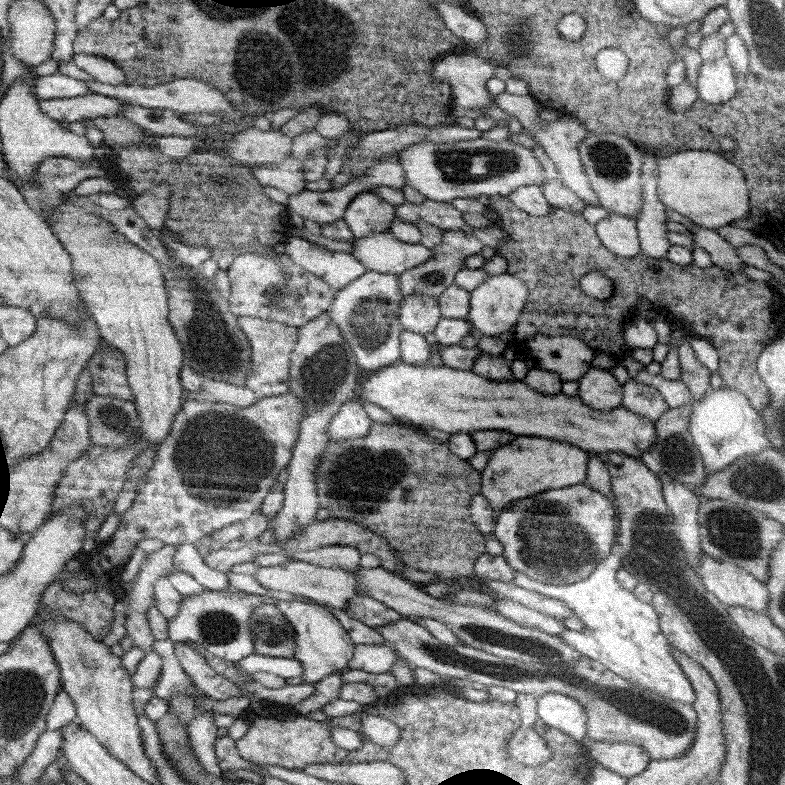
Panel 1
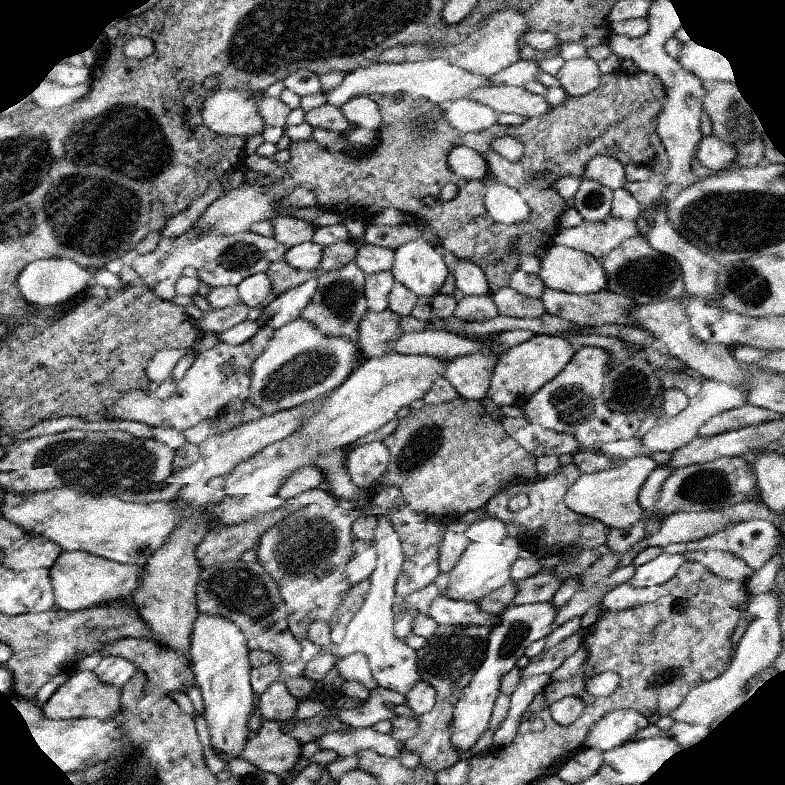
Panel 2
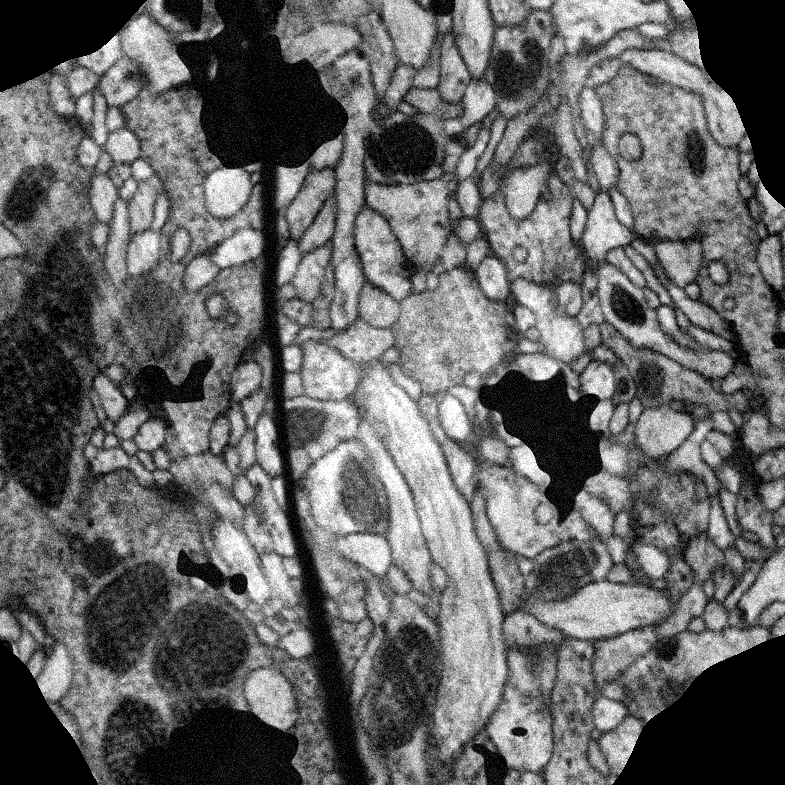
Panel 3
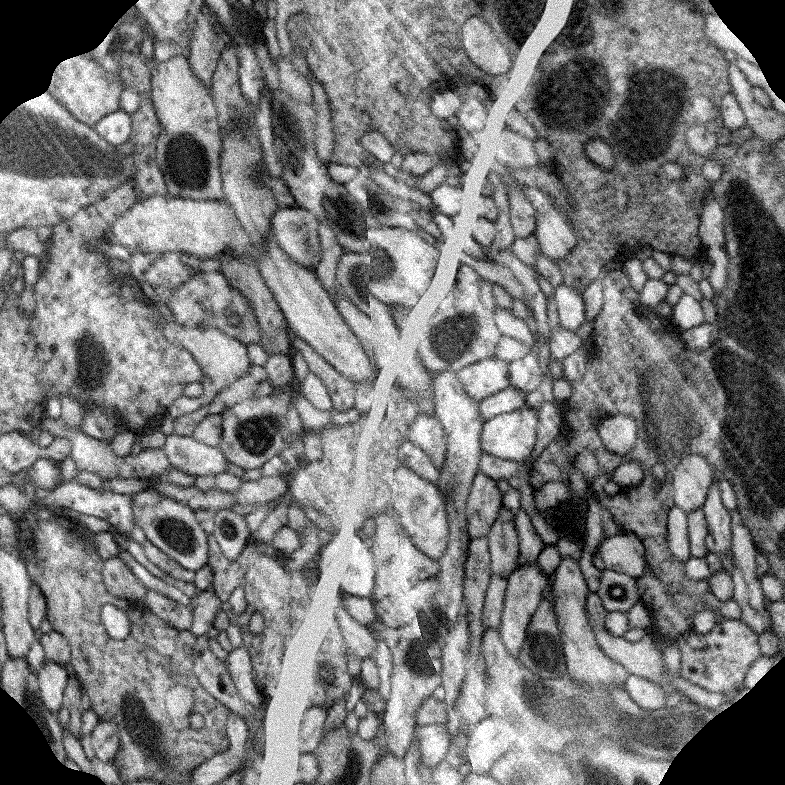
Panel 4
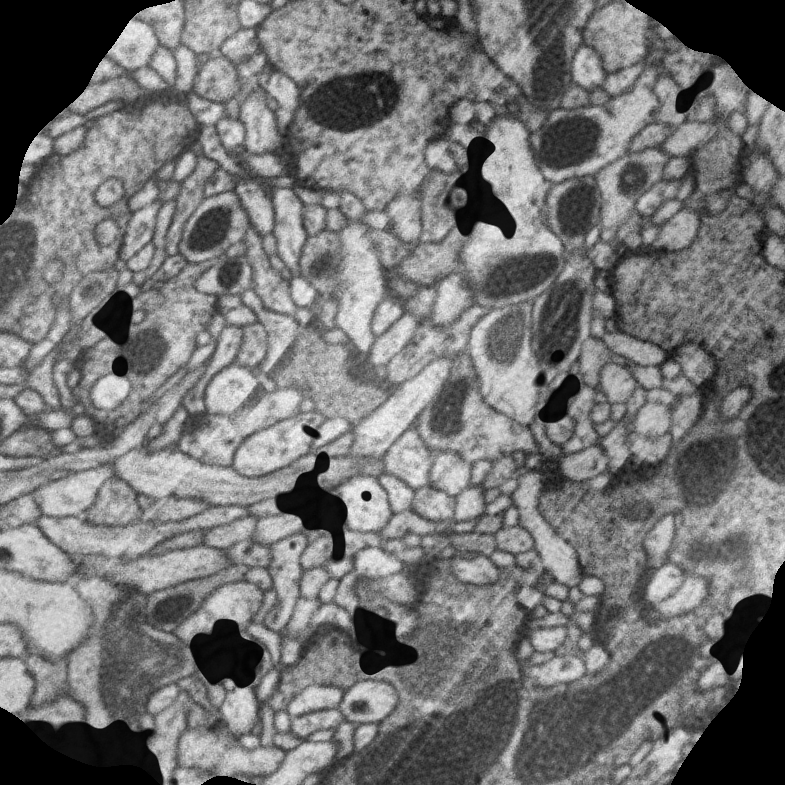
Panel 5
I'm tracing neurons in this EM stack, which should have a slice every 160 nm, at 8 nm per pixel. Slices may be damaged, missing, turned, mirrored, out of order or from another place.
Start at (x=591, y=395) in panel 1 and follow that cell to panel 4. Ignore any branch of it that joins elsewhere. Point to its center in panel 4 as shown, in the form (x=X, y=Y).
(x=526, y=586)

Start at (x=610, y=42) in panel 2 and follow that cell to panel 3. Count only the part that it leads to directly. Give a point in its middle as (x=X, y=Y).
(x=166, y=67)

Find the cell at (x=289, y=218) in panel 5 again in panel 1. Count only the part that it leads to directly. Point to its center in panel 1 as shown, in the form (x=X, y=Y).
(x=322, y=644)

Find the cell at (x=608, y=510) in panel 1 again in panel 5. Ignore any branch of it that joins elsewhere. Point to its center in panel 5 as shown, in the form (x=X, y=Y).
(x=213, y=441)

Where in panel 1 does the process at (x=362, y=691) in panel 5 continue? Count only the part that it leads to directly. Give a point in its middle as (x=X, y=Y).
(x=620, y=235)

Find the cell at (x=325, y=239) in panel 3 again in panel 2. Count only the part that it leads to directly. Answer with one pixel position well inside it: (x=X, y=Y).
(x=511, y=303)

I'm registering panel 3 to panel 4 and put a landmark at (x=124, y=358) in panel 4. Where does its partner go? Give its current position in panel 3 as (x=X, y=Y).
(x=635, y=481)

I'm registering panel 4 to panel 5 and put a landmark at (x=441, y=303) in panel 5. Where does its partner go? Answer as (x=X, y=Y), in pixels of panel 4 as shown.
(x=315, y=333)

